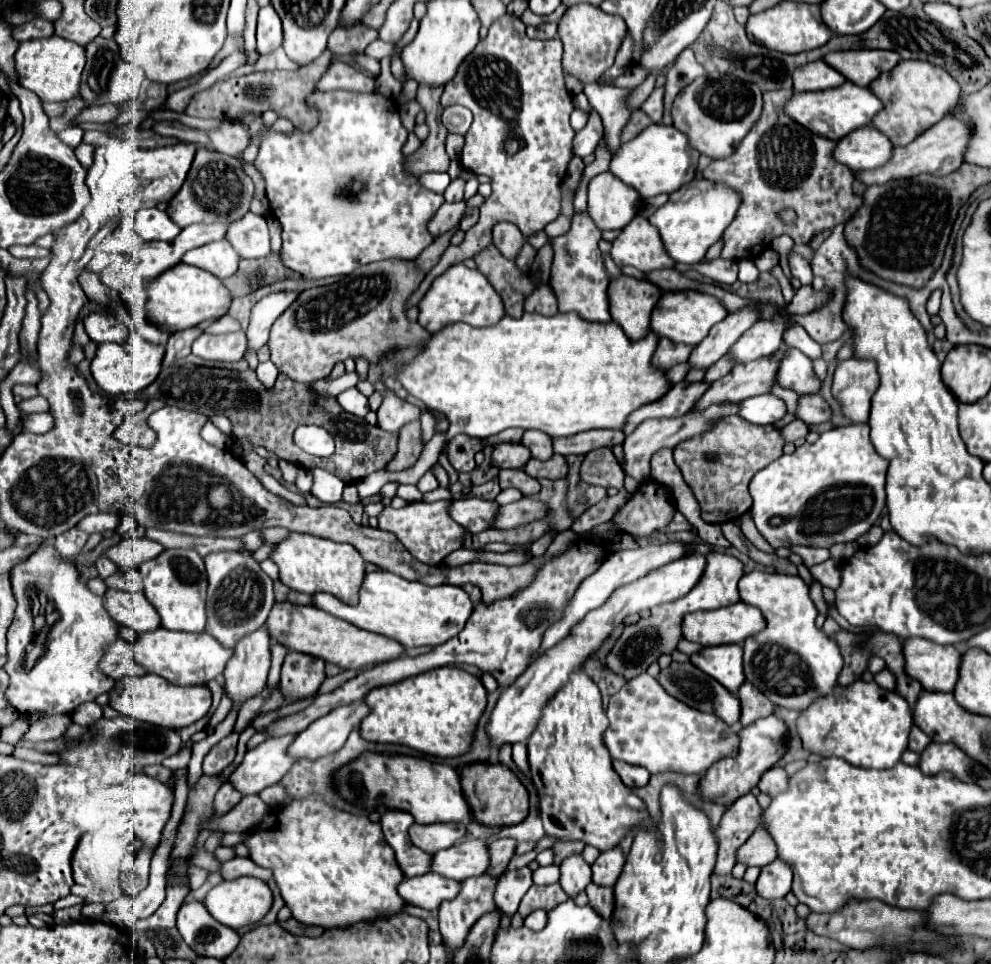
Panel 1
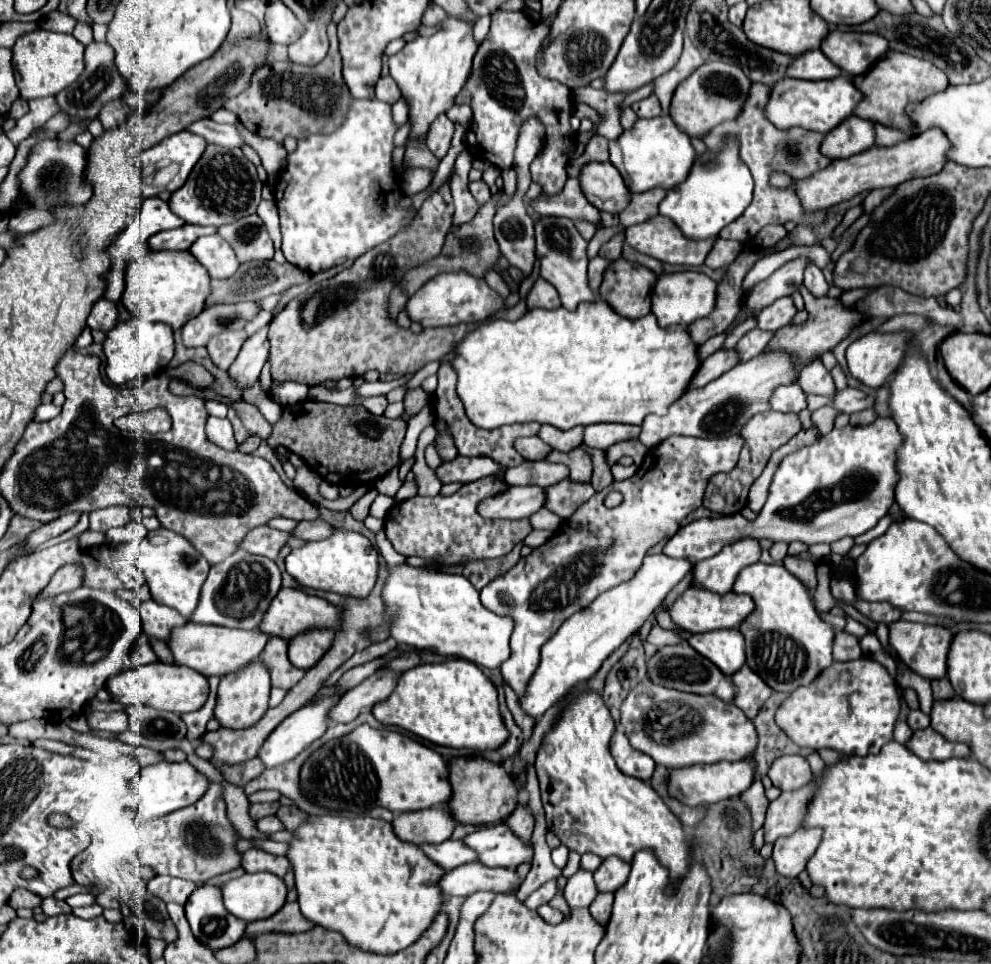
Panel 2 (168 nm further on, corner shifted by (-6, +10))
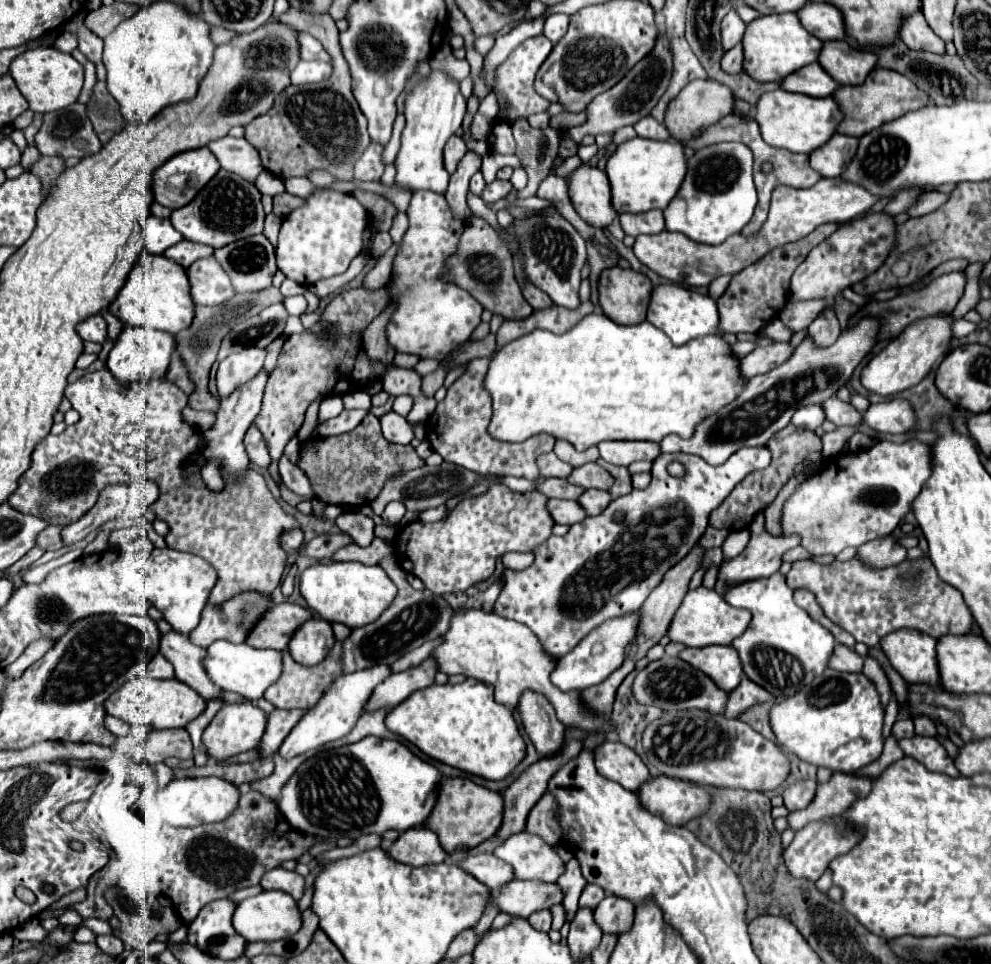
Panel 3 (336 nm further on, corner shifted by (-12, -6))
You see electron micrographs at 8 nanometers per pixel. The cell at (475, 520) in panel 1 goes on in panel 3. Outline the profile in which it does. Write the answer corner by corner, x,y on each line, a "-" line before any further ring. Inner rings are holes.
550,500
548,502
550,514
554,518
556,524
578,524
580,520
584,520
588,514
584,512
584,508
580,508
580,502
576,500

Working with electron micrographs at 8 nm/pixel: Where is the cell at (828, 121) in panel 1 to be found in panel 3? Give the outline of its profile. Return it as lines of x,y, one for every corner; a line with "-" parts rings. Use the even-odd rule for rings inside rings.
778,88
760,96
754,108
754,120
760,124
760,132
766,144
790,152
810,154
830,140
830,136
836,132
838,122
842,120
842,112
832,98
812,98
806,94
792,94

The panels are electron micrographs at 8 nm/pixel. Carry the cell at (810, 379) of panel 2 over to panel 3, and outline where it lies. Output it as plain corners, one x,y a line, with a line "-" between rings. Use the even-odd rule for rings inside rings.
830,398
824,402
824,412
830,422
836,426
860,426
862,424
862,414
846,402
840,402
838,398

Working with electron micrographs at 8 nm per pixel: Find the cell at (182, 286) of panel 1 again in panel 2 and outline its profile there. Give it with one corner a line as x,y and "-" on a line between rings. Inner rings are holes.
148,252
142,266
126,270
124,274
124,304
136,310
134,314
150,320
164,322
172,330
182,328
190,316
198,316
204,310
204,302
210,296
210,274
194,260
190,252
-
138,292
138,294
136,294
-
136,294
136,296
134,296
-
132,300
134,304
130,306

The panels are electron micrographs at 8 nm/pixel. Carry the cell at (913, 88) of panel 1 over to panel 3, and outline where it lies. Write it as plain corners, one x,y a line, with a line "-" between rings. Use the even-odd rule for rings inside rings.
874,68
862,86
840,86
832,94
832,98
836,100
838,108
844,112
844,120
840,120
840,128
836,128
836,132
856,136
856,138
882,126
884,122
902,116
904,112
918,110
928,104
926,94
918,90
906,76
900,76
898,72
886,68

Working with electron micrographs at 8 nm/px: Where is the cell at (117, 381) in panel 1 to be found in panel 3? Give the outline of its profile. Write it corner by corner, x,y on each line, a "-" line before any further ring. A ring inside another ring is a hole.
124,326
118,340
114,342
108,358
106,368
124,382
140,380
148,374
164,376
170,364
170,354
174,352
174,336
168,332
152,330
152,328
136,328
136,326

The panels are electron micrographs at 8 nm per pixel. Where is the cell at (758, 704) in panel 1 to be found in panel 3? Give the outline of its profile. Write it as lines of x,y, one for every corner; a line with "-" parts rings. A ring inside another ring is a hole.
744,676
744,680
732,692
728,692
728,704
724,708
724,716
738,718
738,714
748,710
750,706
762,704
768,700
774,700
774,696
768,690
760,688
758,684
752,684
752,680

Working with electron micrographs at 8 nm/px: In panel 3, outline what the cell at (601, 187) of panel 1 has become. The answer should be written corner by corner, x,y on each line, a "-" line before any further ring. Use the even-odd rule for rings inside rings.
580,164
568,176
568,196
580,218
596,228
606,228
616,218
608,176
596,166

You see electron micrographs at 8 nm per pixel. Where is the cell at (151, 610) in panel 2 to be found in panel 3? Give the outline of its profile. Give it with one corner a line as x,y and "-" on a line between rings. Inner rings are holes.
166,632
160,640
160,654
172,662
176,678
196,690
204,700
222,700
222,688
216,688
208,674
204,672
204,648
194,646
186,634

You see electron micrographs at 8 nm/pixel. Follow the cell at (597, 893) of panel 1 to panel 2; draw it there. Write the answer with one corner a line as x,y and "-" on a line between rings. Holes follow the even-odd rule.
598,892
598,896
594,898
594,902
590,904
590,912
592,912
592,916
598,920
598,922
602,922
602,924
606,924
608,920
610,920
610,914
612,914
612,902
614,902
614,894
612,892

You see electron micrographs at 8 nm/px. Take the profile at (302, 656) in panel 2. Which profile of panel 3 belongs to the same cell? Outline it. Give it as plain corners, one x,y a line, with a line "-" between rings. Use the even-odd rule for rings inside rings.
312,616
312,620
306,620
296,630
296,636
292,636
292,640
288,642
288,652
298,664
314,666
326,658
334,642
336,638
330,622

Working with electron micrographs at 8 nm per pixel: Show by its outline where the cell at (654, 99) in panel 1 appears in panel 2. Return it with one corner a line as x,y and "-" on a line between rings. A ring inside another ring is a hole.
648,96
648,98
640,100
640,102
634,102
632,110
638,114
638,118
656,118
656,116
660,116
662,108
658,104
658,98

